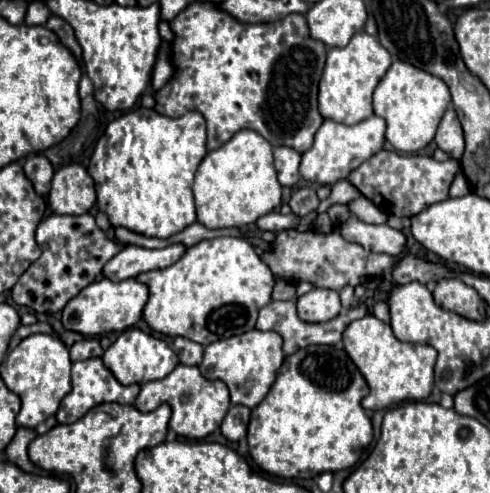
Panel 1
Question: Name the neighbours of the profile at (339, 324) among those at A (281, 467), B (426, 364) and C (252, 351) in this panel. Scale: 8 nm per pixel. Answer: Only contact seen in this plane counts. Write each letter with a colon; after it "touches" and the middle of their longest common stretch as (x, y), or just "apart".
A: touches (311, 345)
B: touches (348, 324)
C: touches (276, 333)

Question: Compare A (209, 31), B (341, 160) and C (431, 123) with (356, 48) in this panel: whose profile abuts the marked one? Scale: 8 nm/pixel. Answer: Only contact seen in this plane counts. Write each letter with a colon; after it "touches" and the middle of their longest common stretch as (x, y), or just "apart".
A: touches (318, 86)
B: touches (348, 124)
C: touches (377, 84)

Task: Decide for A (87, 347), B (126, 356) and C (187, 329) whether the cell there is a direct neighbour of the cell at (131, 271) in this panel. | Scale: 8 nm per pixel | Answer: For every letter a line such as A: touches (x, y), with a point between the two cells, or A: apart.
A: apart
B: apart
C: touches (164, 266)

